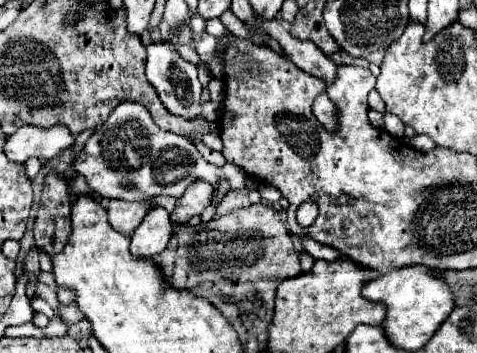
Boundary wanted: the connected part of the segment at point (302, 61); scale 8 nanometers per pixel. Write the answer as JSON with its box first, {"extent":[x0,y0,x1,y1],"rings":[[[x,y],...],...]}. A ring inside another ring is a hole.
{"extent":[258,19,338,83],"rings":[[[258,19],[258,21],[264,27],[264,31],[284,47],[290,61],[294,61],[302,71],[312,73],[314,77],[320,77],[326,83],[332,83],[336,79],[338,65],[332,59],[328,59],[322,51],[318,51],[318,47],[314,43],[294,39],[286,31],[286,27],[282,23],[278,23],[276,19],[272,19],[272,21]]]}

